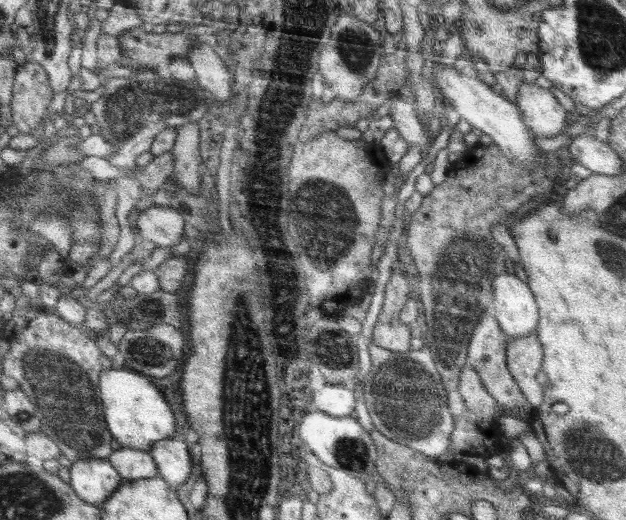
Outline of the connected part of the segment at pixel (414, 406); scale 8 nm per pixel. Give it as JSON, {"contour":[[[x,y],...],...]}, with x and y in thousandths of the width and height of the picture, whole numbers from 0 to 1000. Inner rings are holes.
{"contour":[[[591,660],[588,665],[593,690],[591,713],[580,731],[585,777],[599,825],[621,844],[665,863],[674,873],[703,881],[709,873],[725,877],[727,885],[740,885],[760,898],[770,910],[780,910],[781,894],[776,879],[719,867],[719,835],[725,823],[722,794],[714,785],[714,758],[696,715],[688,673],[684,662],[671,673],[641,679],[620,673]]]}

